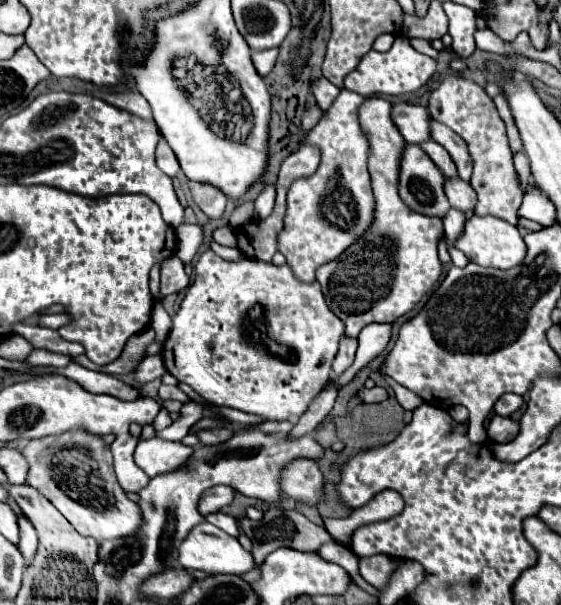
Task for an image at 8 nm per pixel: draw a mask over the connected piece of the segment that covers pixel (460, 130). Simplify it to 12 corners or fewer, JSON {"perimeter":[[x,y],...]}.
{"perimeter":[[448,75],[428,113],[474,163],[476,215],[512,225],[522,189],[506,127],[484,87]]}

